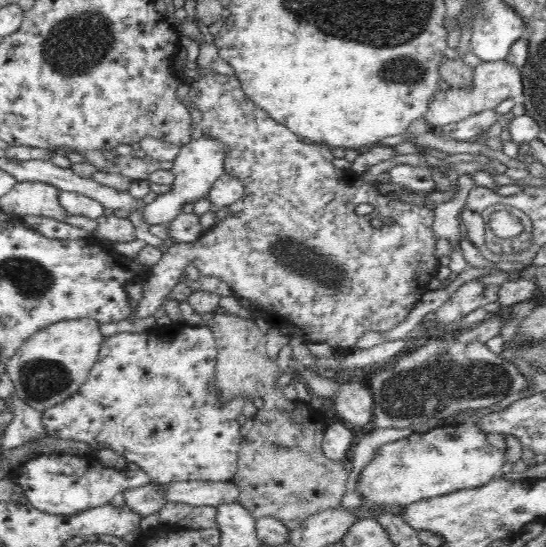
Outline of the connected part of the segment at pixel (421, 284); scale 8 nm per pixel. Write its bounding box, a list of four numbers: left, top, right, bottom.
[131,74,443,354]

